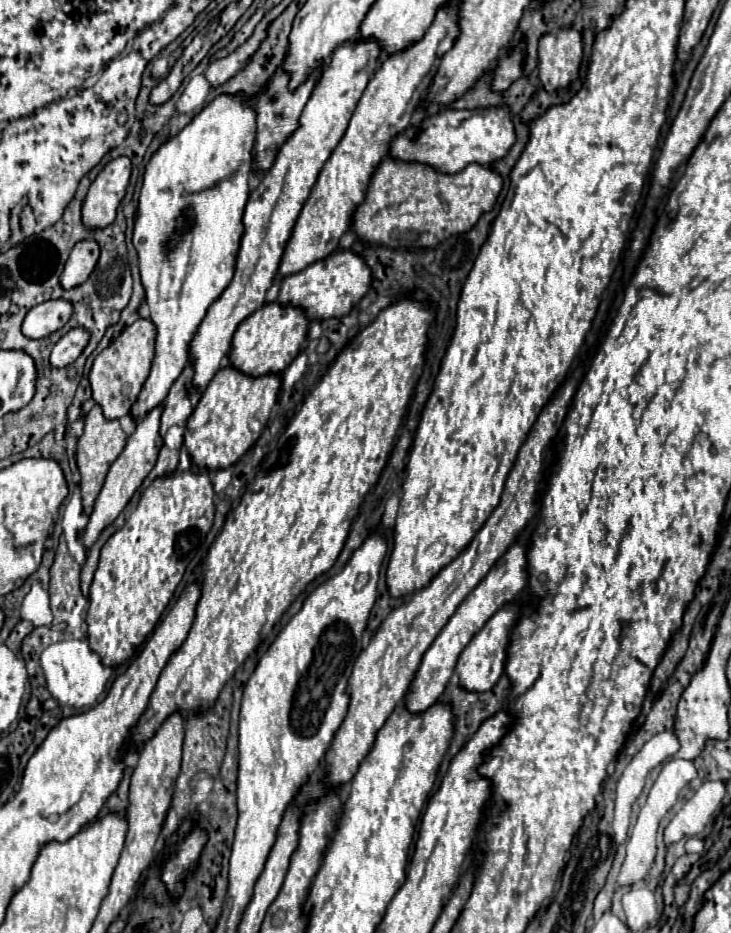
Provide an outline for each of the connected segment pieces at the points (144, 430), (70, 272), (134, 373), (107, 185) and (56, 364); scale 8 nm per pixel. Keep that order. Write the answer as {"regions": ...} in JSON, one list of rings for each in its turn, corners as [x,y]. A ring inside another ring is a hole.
{"regions":[[[[155,408],[137,424],[137,430],[129,436],[123,452],[113,462],[113,466],[111,466],[111,470],[107,474],[107,480],[105,480],[105,484],[101,488],[101,494],[97,496],[95,508],[93,508],[91,516],[89,516],[89,524],[85,528],[85,536],[83,536],[85,548],[91,548],[97,542],[103,528],[107,528],[123,512],[123,508],[127,506],[127,502],[131,500],[135,490],[141,486],[145,476],[155,466],[155,460],[157,460],[157,454],[159,454],[161,446],[163,446],[163,440],[159,440],[159,408]]],[[[81,240],[79,244],[75,244],[71,256],[65,262],[65,268],[59,276],[59,284],[63,290],[71,290],[79,284],[83,284],[89,274],[93,272],[95,264],[99,260],[99,246],[95,244],[95,240]]],[[[139,318],[131,326],[125,326],[117,338],[111,340],[111,344],[95,358],[89,382],[93,390],[93,400],[103,408],[103,414],[109,420],[127,416],[131,412],[133,402],[137,400],[143,382],[149,376],[151,362],[155,356],[155,336],[157,328],[151,320]]],[[[127,156],[111,160],[97,174],[81,208],[81,220],[85,228],[97,230],[113,224],[117,208],[125,196],[129,178],[131,178],[131,160]]],[[[73,328],[69,330],[65,336],[61,336],[61,340],[53,346],[49,362],[53,368],[65,368],[69,364],[73,364],[79,354],[83,352],[83,348],[87,346],[87,332],[83,332],[83,328]]]]}

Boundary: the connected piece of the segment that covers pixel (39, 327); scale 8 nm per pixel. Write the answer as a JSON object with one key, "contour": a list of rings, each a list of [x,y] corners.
{"contour":[[[47,300],[33,306],[23,320],[23,334],[27,338],[39,340],[55,330],[63,328],[71,318],[71,304],[67,300]]]}

